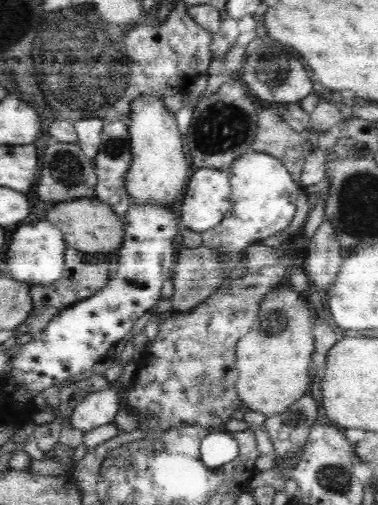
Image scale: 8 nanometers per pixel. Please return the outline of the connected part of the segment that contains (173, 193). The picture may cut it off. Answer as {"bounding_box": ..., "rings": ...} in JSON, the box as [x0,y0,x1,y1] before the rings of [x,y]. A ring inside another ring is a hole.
{"bounding_box":[125,95,192,208],"rings":[[[141,95],[132,100],[128,117],[132,158],[125,189],[131,204],[159,203],[171,208],[177,198],[180,198],[179,194],[185,190],[192,169],[190,160],[185,157],[185,144],[183,136],[179,133],[175,114],[165,107],[163,98]]]}

